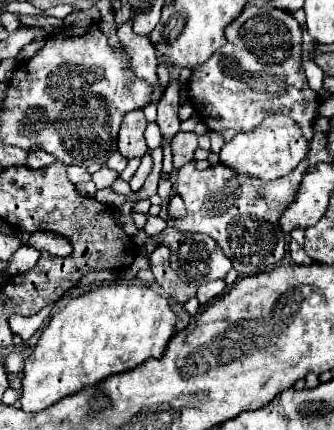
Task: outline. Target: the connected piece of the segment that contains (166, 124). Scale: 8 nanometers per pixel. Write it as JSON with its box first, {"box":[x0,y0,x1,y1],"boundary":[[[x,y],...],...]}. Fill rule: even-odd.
{"box":[157,80,180,172],"boundary":[[[174,80],[168,84],[168,88],[164,90],[160,102],[157,106],[158,126],[164,141],[164,164],[162,164],[162,172],[172,172],[172,150],[170,140],[172,136],[180,131],[180,118],[178,118],[178,106],[180,106],[180,82]]]}

